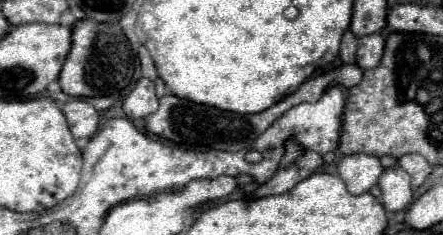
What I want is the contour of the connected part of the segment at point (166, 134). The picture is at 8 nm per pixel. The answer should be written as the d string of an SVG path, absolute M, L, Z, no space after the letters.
M328 74L315 75L307 79L296 91L275 103L273 107L255 113L255 115L237 115L229 111L221 111L217 107L207 107L207 105L197 105L193 101L175 97L175 95L165 95L159 99L159 109L147 117L147 131L155 133L181 149L193 149L193 151L207 151L207 149L221 149L221 151L241 151L249 149L253 141L275 121L279 119L287 109L293 105L299 105L303 101L317 101L323 91L325 91L332 81Z

